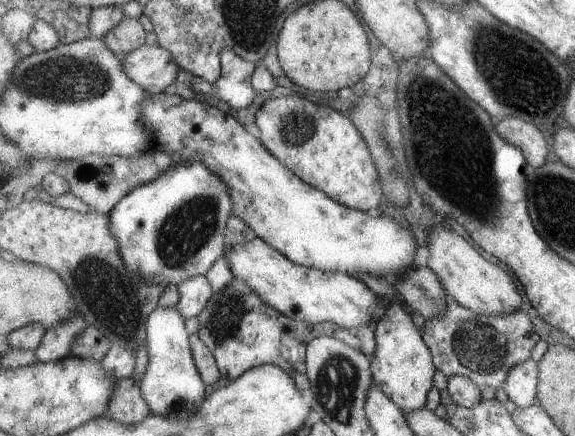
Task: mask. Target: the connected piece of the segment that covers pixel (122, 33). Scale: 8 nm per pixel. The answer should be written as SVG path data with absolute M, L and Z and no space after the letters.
M124 18L124 21L110 29L103 37L108 49L117 54L120 59L126 57L132 50L146 43L146 29L138 18Z

